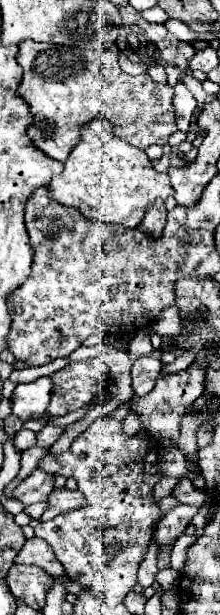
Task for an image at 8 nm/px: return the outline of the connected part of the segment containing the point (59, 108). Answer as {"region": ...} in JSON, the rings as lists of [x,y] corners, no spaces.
{"region":[[[22,41],[18,51],[18,63],[24,69],[22,83],[18,87],[18,95],[30,105],[32,113],[32,125],[28,127],[30,141],[44,153],[50,155],[56,161],[66,161],[70,151],[80,141],[80,129],[98,117],[108,119],[116,128],[116,134],[120,139],[128,141],[130,145],[138,149],[146,149],[150,145],[166,145],[168,137],[176,131],[174,123],[174,107],[172,107],[172,87],[168,85],[156,85],[148,75],[130,77],[126,75],[118,65],[118,47],[112,43],[112,47],[84,51],[78,47],[66,47],[66,45],[52,45],[52,43],[34,43],[34,41]]]}

